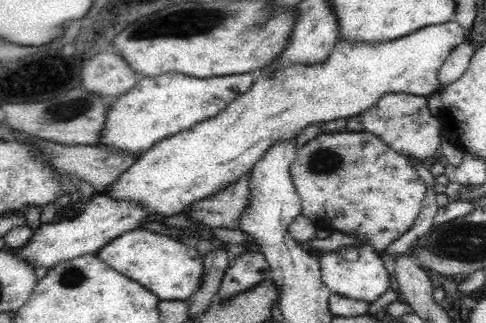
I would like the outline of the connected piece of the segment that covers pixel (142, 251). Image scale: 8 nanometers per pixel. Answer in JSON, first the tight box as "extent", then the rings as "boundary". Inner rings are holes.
{"extent":[96,227,203,301],"boundary":[[[139,227],[124,231],[113,241],[100,247],[96,258],[117,273],[141,284],[161,301],[186,300],[193,295],[199,285],[203,265],[202,254],[196,248],[187,246],[174,236]]]}

